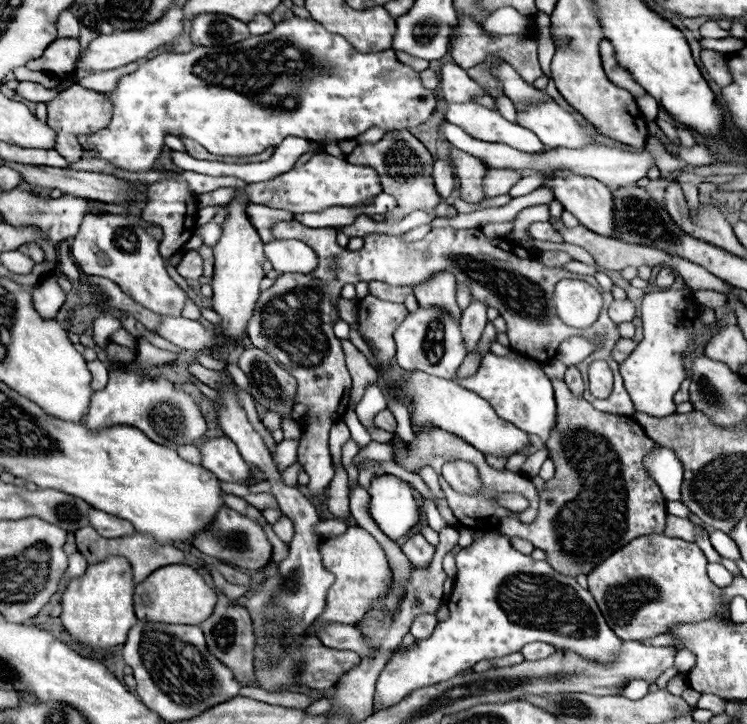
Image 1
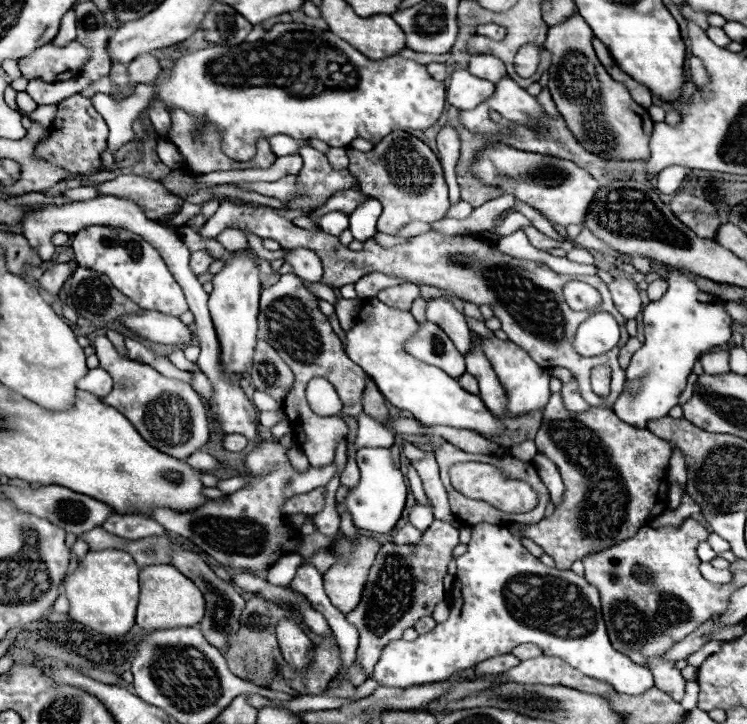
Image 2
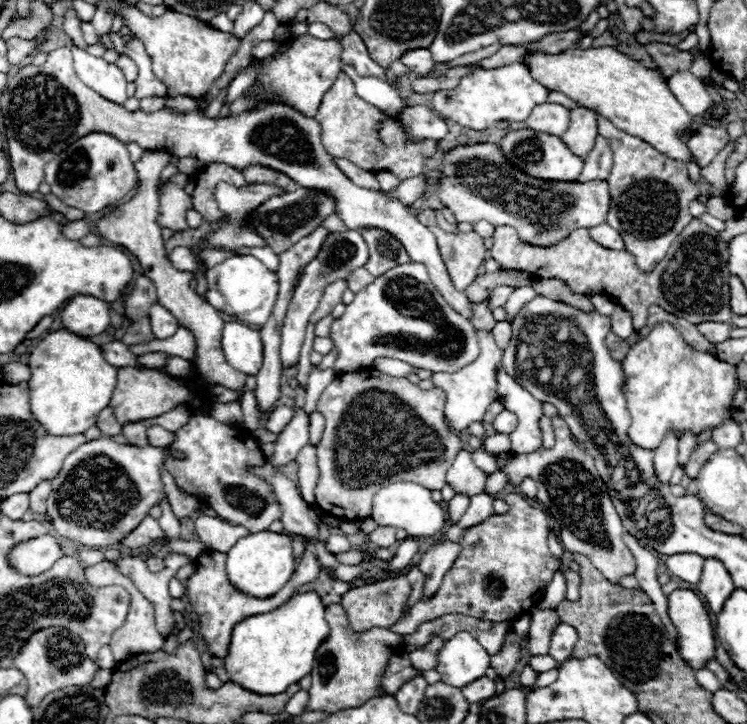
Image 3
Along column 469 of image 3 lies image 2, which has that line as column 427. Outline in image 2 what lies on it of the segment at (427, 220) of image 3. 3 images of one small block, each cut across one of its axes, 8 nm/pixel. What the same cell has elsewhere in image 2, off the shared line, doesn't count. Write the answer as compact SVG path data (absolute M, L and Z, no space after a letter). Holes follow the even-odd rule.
M224 202L224 214L214 214L212 218L208 218L208 222L200 230L200 236L216 238L226 228L246 228L258 234L260 238L272 238L276 242L296 242L298 246L306 246L314 250L316 254L322 254L322 264L324 264L322 284L328 284L328 286L340 288L344 284L358 282L362 276L370 272L382 272L388 276L402 278L408 284L426 284L438 290L446 290L448 294L462 298L466 302L472 302L476 306L488 304L494 310L494 316L500 318L502 330L508 334L508 340L520 346L522 350L526 350L534 358L534 362L538 362L544 368L554 368L554 366L568 368L580 384L582 398L590 406L614 408L616 396L622 394L626 374L618 364L618 350L628 342L630 336L624 328L626 320L614 308L608 286L598 276L572 278L566 274L556 274L542 264L520 262L516 258L508 258L506 254L500 254L496 244L476 240L476 238L466 238L466 236L446 236L434 230L414 236L408 244L400 244L392 248L382 248L380 244L374 242L374 238L370 238L366 240L360 252L350 252L346 246L338 242L336 236L314 234L310 230L302 230L294 226L290 220L274 214L270 208L236 206L232 202ZM568 280L584 280L602 294L602 304L598 306L598 312L612 314L620 326L620 342L610 352L602 356L592 356L592 358L572 356L572 338L578 326L590 316L590 312L588 310L574 312L568 308L562 296L562 286ZM596 364L608 364L612 368L612 390L608 398L596 396L590 388L590 368L594 368Z

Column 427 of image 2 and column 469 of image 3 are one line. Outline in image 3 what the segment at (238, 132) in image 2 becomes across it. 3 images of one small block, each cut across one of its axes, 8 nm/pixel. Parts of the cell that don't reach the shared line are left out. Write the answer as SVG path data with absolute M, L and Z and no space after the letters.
M520 62L500 68L474 68L468 72L460 84L452 90L438 90L432 96L432 110L444 118L452 120L464 128L472 130L486 130L494 124L506 120L506 122L522 122L528 118L528 114L534 110L534 106L544 104L548 96L548 90L540 86L528 72L528 68Z

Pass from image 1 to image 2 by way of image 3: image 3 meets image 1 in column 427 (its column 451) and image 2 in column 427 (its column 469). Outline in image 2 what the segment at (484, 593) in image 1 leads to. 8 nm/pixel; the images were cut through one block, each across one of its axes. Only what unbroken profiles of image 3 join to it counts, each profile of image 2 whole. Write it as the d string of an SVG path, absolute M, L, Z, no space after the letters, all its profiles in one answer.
M494 524L472 526L472 540L468 542L468 550L466 554L456 558L456 564L458 572L450 594L450 618L442 624L436 624L432 632L422 634L412 642L390 642L384 648L382 658L372 674L372 678L378 680L382 686L408 688L426 682L444 682L452 678L452 674L456 674L458 670L474 668L478 662L492 656L510 654L520 644L536 644L546 656L558 656L568 664L576 666L576 670L580 670L582 674L610 682L620 694L636 696L644 694L644 690L650 690L654 686L650 670L634 664L626 654L620 654L612 648L600 610L598 590L590 586L584 576L576 576L572 570L544 566L520 544L520 538L508 532L508 528Z

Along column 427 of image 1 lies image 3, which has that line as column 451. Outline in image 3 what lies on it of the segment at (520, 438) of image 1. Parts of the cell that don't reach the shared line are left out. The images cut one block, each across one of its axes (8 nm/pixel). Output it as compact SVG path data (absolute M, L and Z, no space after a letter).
M476 330L476 336L478 336L478 344L480 344L480 356L472 364L460 368L454 374L448 374L448 372L434 372L432 374L432 382L446 392L446 408L444 408L446 422L450 428L454 428L458 432L468 428L472 422L482 422L486 408L490 406L490 402L494 402L498 398L496 374L500 368L502 350L496 346L492 332Z

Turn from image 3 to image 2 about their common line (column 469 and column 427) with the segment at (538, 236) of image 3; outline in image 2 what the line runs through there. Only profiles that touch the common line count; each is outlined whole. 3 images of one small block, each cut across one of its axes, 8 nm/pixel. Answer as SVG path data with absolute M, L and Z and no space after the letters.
M396 130L382 138L370 152L348 148L348 156L348 170L358 178L362 192L374 196L382 204L382 214L378 218L380 232L398 232L402 226L414 220L432 224L444 218L450 204L440 160L416 136Z

